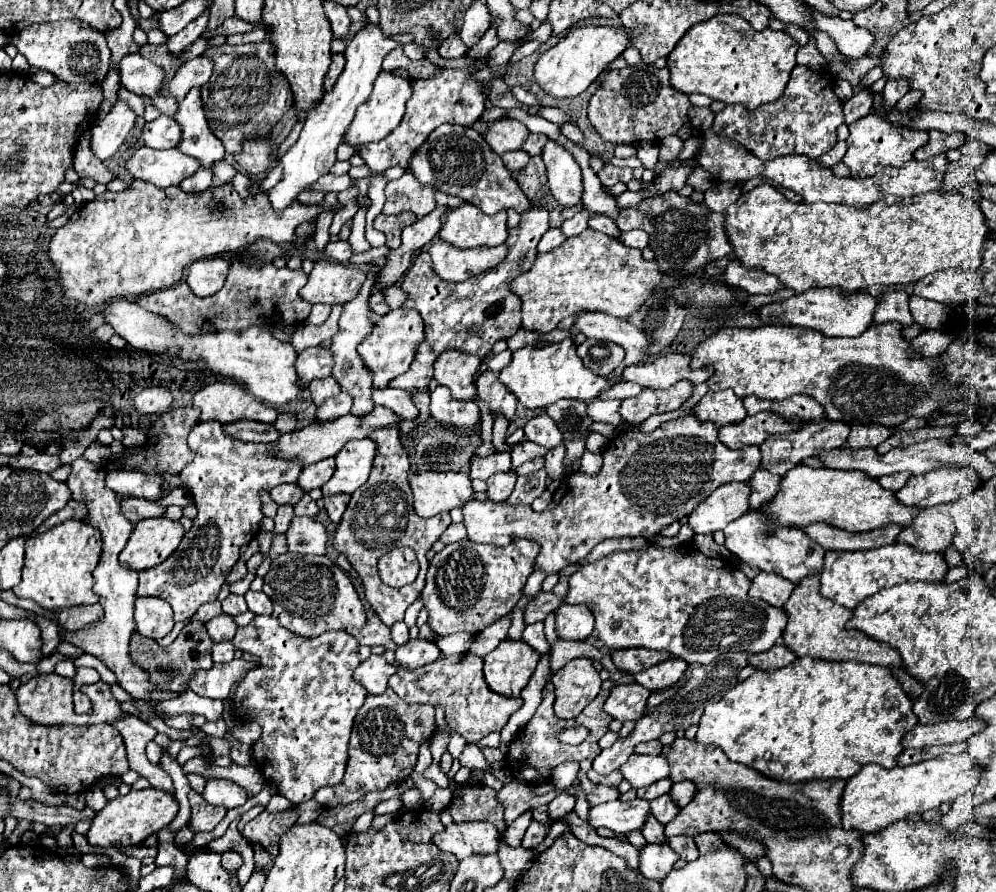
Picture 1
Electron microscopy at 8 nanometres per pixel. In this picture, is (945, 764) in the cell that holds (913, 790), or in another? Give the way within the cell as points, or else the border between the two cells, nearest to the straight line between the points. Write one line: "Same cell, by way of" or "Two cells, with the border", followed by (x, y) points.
Same cell, by way of (912, 788), (922, 780)

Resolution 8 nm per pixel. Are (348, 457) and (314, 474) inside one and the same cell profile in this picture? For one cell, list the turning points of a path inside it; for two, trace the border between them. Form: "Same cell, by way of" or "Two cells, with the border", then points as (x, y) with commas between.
Two cells, with the border (321, 488), (322, 485), (325, 485), (332, 478), (332, 475), (336, 470), (335, 457)

